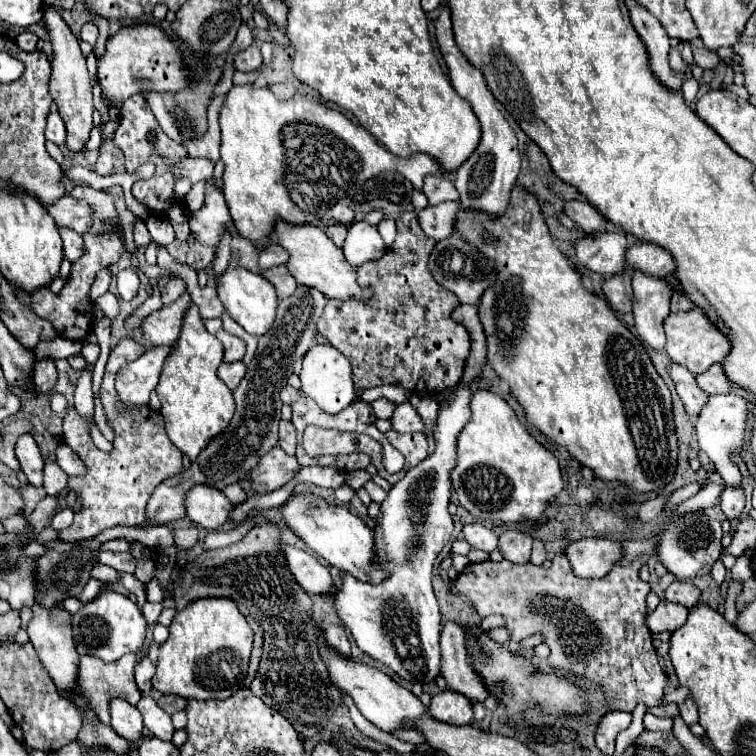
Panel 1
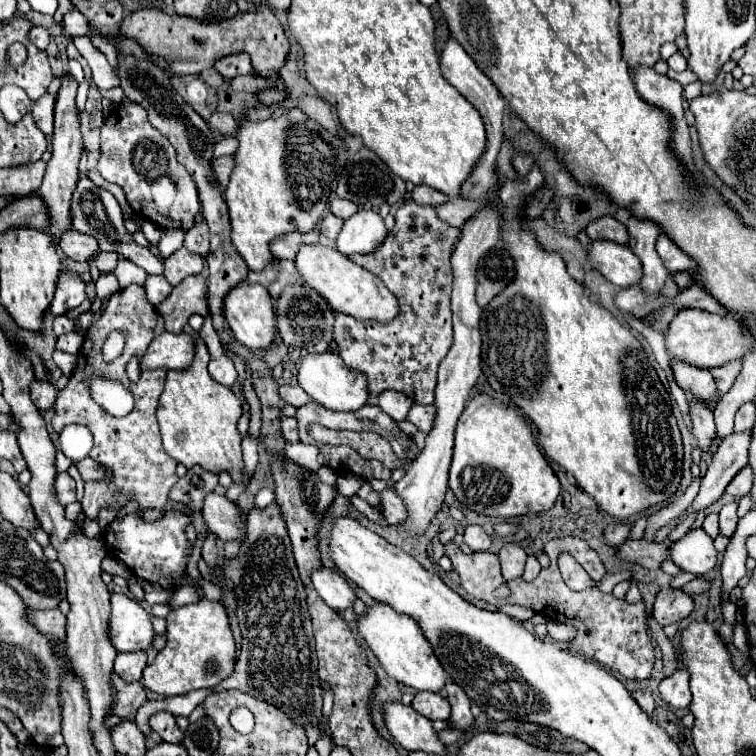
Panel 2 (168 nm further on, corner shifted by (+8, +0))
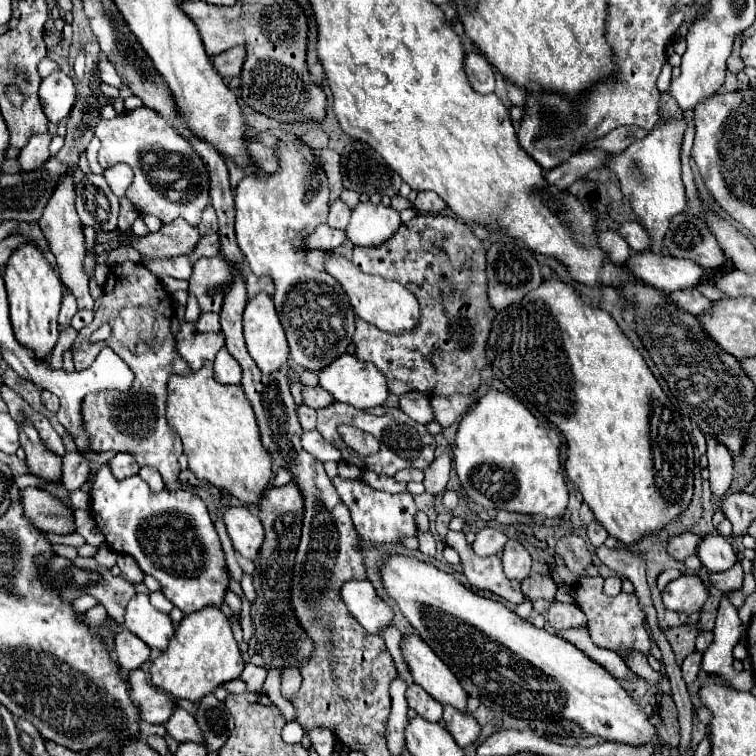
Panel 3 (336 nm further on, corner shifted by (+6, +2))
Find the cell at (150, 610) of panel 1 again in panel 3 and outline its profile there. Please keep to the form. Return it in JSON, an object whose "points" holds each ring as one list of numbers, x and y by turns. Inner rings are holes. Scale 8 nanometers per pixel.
{"points":[[119,555,117,557,117,565,119,565,119,569,121,569,121,573,123,573,123,577,127,579,127,581,131,581,131,583,141,583,143,581,143,571,137,567,137,563,135,563,135,559,133,557,129,557,129,555]]}

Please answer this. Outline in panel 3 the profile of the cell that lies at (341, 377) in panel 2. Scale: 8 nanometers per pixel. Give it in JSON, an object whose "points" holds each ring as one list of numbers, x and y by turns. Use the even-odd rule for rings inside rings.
{"points":[[341,355,337,361,333,361,329,367,325,367,319,373,319,385,329,391,335,401,341,403,349,403,357,409,371,409,371,407,379,407,385,403,385,399,389,397,389,387,387,387,387,377,373,365,373,363,363,363,359,361,355,355]]}

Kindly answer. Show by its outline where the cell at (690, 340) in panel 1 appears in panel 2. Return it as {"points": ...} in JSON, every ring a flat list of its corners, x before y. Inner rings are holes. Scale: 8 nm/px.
{"points":[[683,309,679,311,669,325,663,329,665,337,665,349,671,359,689,363,699,369,707,367,719,367,721,363,741,359,745,353,753,349,753,339,745,337,741,333,739,321,733,315,713,315,701,309]]}

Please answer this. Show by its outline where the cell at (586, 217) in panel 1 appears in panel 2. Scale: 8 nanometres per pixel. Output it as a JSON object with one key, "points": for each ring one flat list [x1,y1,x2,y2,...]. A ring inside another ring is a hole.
{"points":[[605,215,603,219,597,219,595,223,587,225,585,233,591,237,591,239,611,239,619,245,625,245,629,241,629,233,627,229,613,217]]}

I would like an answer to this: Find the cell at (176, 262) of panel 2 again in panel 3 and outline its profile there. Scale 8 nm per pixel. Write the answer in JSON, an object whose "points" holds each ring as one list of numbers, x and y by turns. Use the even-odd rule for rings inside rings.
{"points":[[211,233,211,235,205,235,205,237,201,237,201,241,199,241,199,245,195,247,195,251,193,251,193,255,189,255,189,259,191,259,191,263,195,263,199,257,215,257,215,255,219,255,219,233]]}

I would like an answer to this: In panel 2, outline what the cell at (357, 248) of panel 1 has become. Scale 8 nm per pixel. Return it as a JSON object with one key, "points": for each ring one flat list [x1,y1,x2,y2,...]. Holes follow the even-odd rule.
{"points":[[363,209,343,223,343,229,337,237,337,251,343,255,371,253,383,243,385,237,387,229,379,213,373,209]]}

